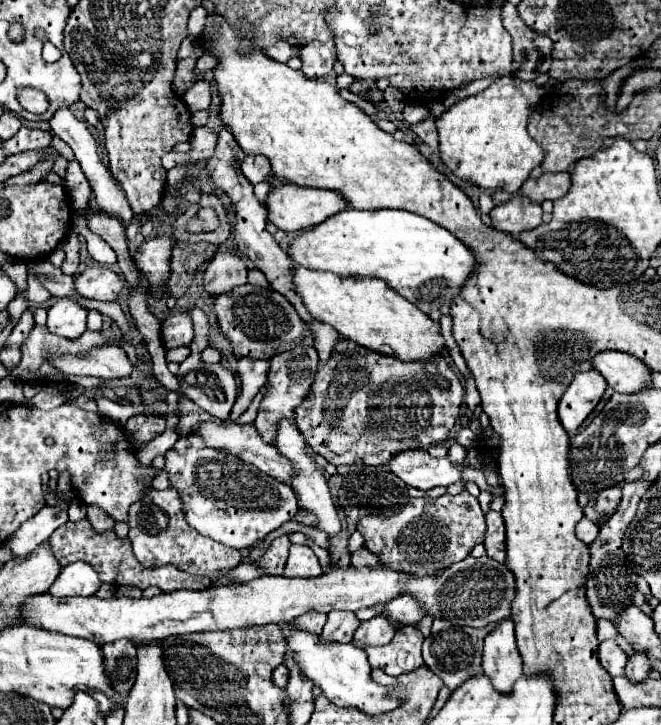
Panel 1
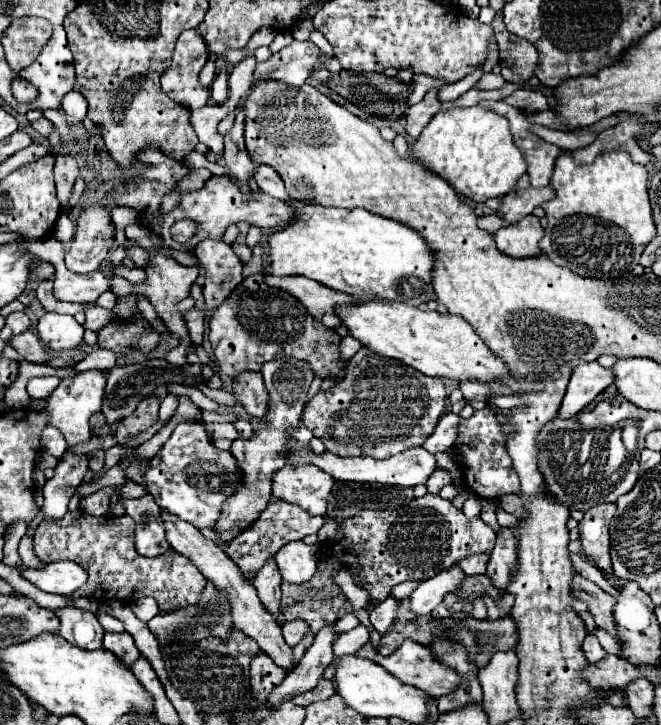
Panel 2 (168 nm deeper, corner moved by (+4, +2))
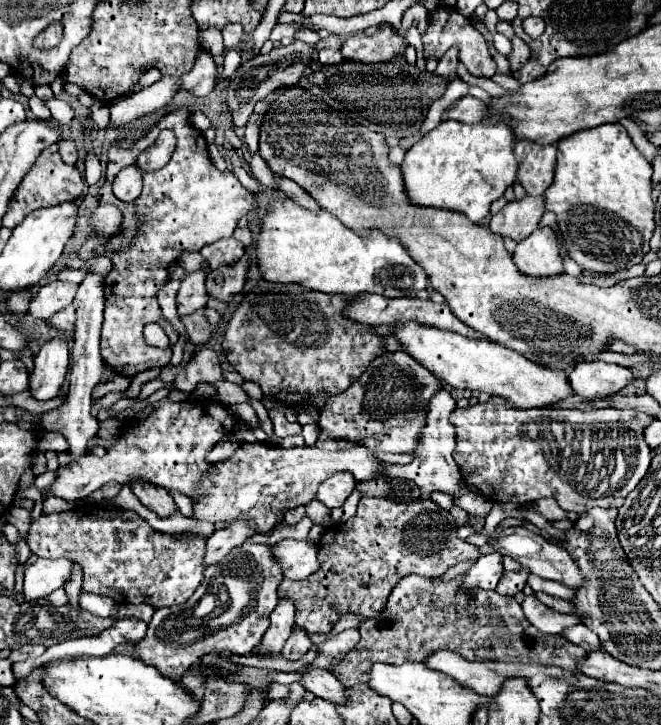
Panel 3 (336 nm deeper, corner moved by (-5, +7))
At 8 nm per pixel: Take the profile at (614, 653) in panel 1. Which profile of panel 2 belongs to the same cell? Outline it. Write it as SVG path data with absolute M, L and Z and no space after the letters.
M586 636L584 638L584 642L582 642L582 652L586 654L586 660L588 662L600 662L604 656L606 656L606 652L604 652L604 648L600 646L600 642L598 642L598 638L596 636Z

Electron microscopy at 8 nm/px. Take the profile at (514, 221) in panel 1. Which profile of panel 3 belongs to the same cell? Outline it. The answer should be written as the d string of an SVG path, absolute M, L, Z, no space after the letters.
M537 227L529 237L517 243L513 253L515 265L533 277L563 273L555 233L549 227Z

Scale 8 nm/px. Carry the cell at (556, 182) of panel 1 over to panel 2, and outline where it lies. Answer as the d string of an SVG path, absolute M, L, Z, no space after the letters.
M550 186L514 190L500 200L500 208L496 210L496 214L504 218L506 224L514 224L514 222L520 222L524 216L532 214L534 208L542 206L552 198L554 198L554 190Z

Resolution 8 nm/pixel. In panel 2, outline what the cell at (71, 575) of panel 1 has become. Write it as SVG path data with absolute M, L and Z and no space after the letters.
M58 560L42 568L24 568L22 578L26 578L42 592L68 596L86 582L86 572L82 566L70 560Z

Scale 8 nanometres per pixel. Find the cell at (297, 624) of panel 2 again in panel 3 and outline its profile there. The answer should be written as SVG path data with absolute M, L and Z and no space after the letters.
M295 627L291 637L287 639L287 645L283 647L283 657L291 659L291 661L297 661L311 649L311 645L313 643L311 643L309 635L301 627Z

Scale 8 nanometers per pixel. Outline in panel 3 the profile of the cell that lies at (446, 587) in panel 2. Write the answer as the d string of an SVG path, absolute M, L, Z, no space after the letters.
M491 553L491 555L481 555L471 569L463 575L463 583L461 589L495 589L499 579L503 575L503 565L501 565L501 555L499 553Z

